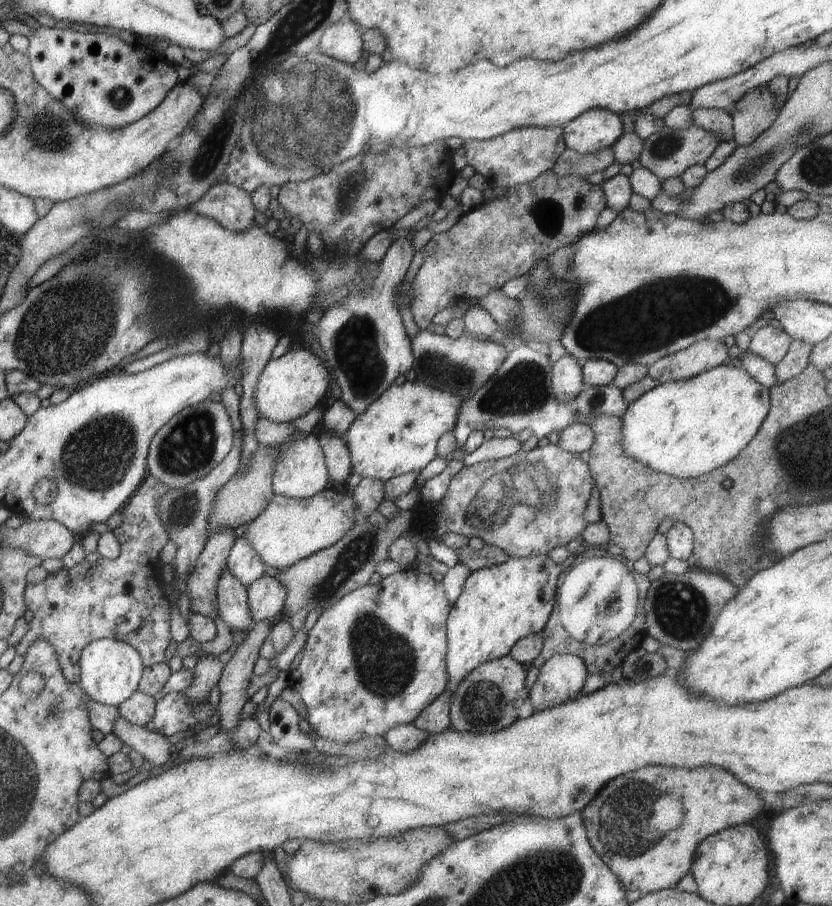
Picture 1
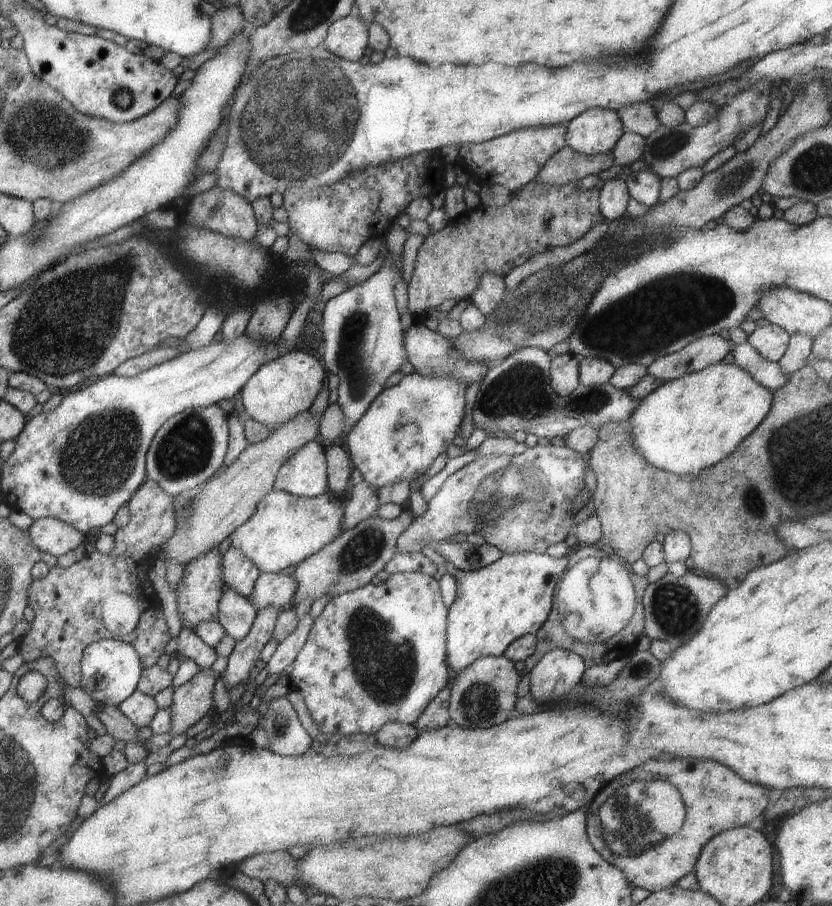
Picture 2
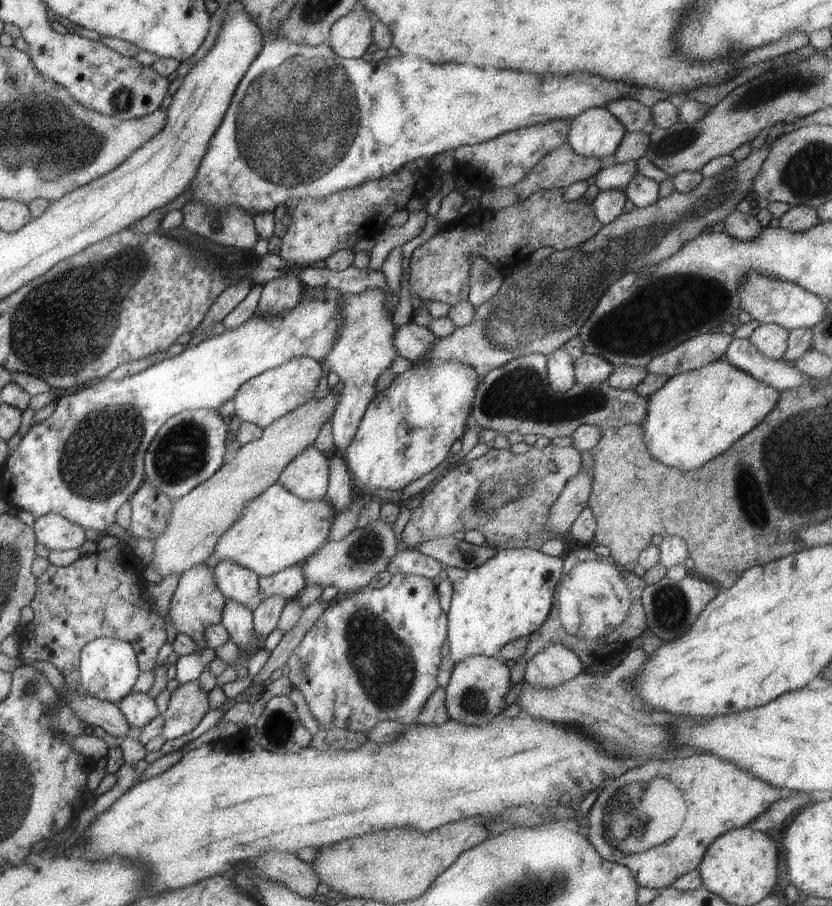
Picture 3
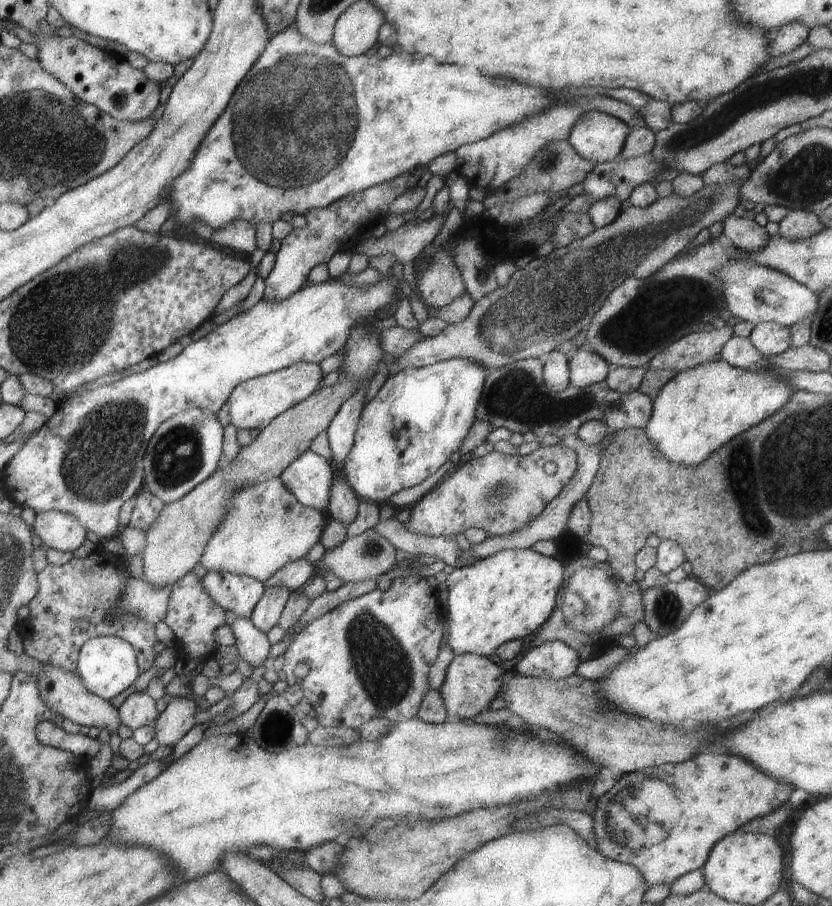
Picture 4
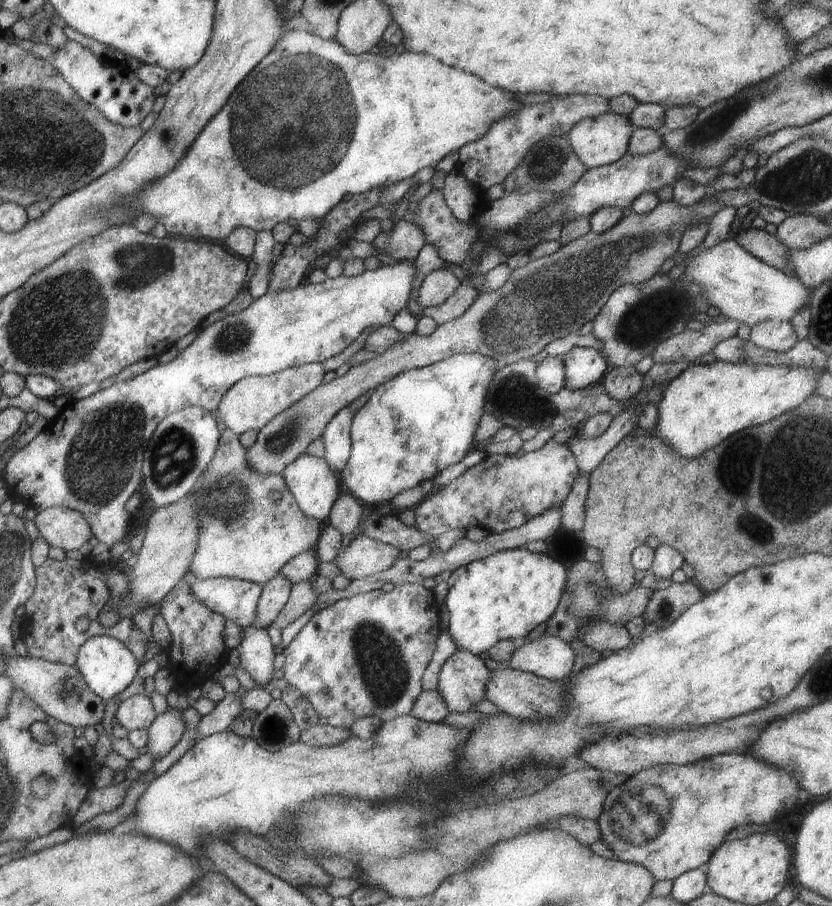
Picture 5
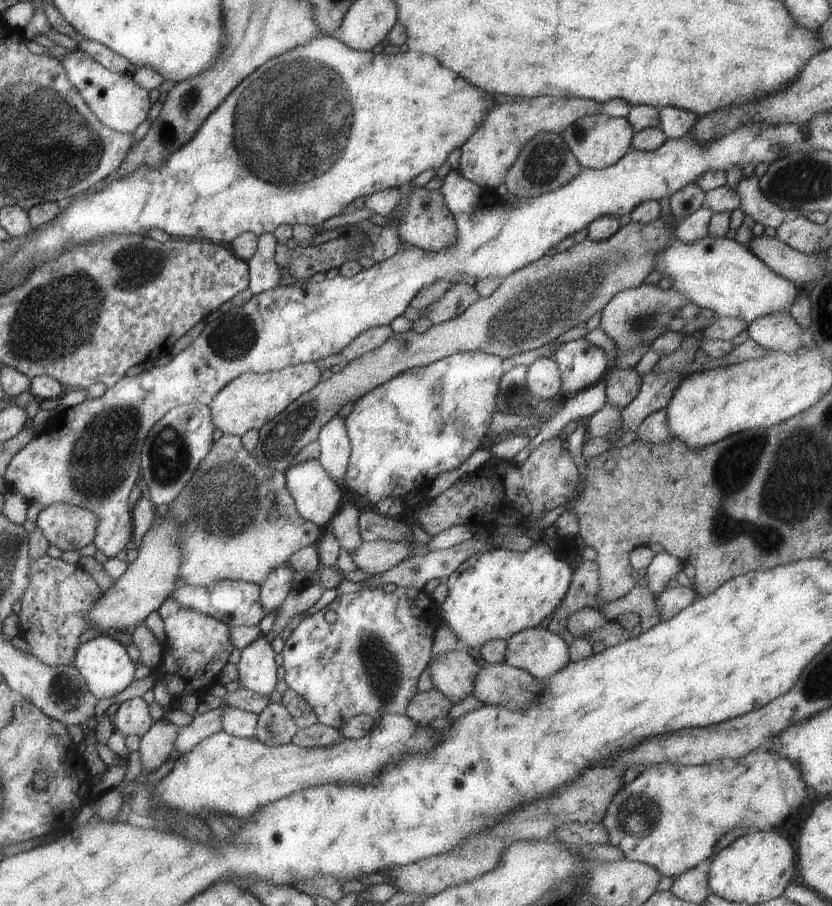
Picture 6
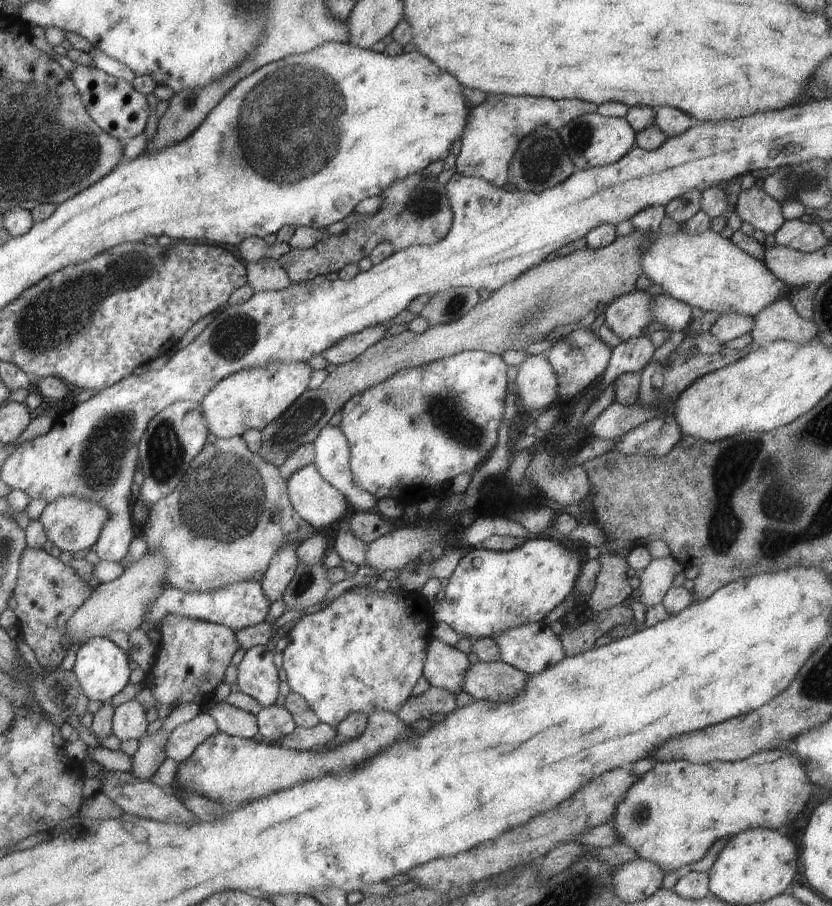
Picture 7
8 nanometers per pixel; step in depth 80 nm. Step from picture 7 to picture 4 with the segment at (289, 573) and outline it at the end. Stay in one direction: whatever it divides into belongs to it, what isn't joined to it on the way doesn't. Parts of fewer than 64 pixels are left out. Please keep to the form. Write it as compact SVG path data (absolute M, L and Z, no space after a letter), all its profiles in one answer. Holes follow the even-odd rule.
M283 587L266 588L248 616L253 626L265 634L272 626L275 626L289 593Z

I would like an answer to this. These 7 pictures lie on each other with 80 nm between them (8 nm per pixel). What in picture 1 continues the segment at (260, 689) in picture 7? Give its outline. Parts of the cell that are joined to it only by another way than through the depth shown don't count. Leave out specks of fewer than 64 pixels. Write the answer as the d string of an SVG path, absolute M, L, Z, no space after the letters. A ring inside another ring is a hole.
M227 568L221 572L217 580L217 615L229 630L251 629L253 616L249 612L246 588L235 580Z

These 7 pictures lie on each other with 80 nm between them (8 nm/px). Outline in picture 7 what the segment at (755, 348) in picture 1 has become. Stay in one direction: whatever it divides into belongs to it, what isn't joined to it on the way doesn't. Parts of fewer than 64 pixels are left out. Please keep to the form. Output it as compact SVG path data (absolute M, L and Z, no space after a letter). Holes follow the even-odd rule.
M789 296L780 297L762 308L753 320L748 333L761 349L775 341L791 341L800 345L816 334L814 320L800 317L791 306Z

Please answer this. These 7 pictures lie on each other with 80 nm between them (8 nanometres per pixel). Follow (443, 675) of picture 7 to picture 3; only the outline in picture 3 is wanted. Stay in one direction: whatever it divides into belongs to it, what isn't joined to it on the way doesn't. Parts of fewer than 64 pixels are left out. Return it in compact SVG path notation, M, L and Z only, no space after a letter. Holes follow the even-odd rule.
M469 655L453 665L445 691L445 706L451 721L478 727L503 718L503 698L511 689L510 669L503 662L485 655Z

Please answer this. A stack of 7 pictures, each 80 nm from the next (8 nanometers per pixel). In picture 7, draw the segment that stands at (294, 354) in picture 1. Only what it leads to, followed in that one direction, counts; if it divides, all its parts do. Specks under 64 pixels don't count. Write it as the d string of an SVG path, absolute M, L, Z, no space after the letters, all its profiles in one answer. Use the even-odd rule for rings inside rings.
M305 361L292 363L270 362L258 369L245 369L222 378L202 398L200 407L207 423L208 431L216 438L241 436L246 430L260 431L268 422L276 419L305 390L313 371Z

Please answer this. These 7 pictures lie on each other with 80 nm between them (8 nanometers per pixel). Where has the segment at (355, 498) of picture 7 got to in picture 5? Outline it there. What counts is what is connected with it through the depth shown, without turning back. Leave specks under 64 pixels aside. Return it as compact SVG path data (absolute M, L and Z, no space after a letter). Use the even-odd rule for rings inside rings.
M345 405L331 417L321 434L325 449L323 459L332 471L339 472L349 458L352 449L350 426L353 417L353 410Z

